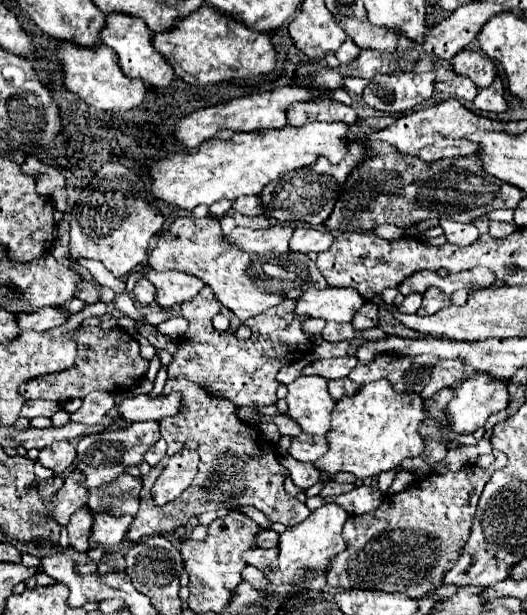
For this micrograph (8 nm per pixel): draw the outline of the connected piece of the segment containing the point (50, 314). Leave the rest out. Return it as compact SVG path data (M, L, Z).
M62 306L56 308L40 308L40 312L32 312L32 314L18 314L18 324L20 330L31 330L35 332L42 332L42 330L50 330L56 326L66 324L70 318L68 312L62 310Z

